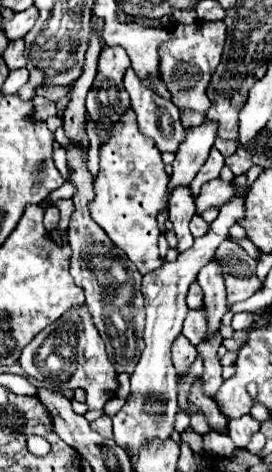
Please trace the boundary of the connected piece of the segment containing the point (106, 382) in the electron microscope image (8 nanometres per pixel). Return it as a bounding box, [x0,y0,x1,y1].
[19,304,117,410]

